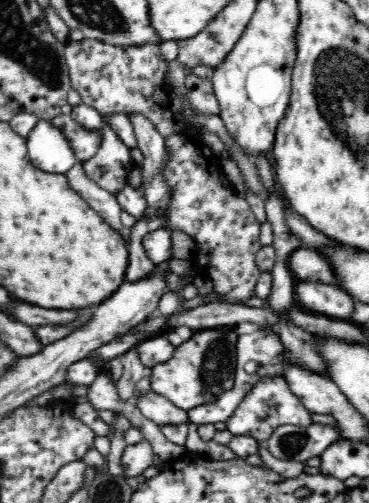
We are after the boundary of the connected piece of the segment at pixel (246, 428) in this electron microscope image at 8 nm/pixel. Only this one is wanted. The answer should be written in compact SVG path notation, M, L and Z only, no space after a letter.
M263 377L255 383L248 395L245 395L233 414L226 420L226 428L234 436L251 436L256 441L269 440L273 430L281 424L309 426L311 413L301 399L293 394L283 377Z

